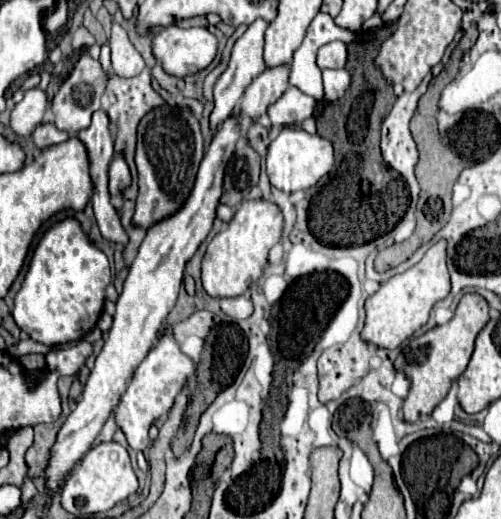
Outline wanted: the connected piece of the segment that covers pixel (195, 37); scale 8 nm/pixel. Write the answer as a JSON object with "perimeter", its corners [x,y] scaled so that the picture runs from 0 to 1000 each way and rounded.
{"perimeter":[[[335,48],[307,67],[307,83],[303,83],[303,102],[323,121],[323,129],[339,145],[355,145],[355,148],[379,141],[379,129],[391,129],[395,137],[411,133],[427,118],[431,98],[435,98],[435,75],[407,52],[363,56],[355,48]]]}

